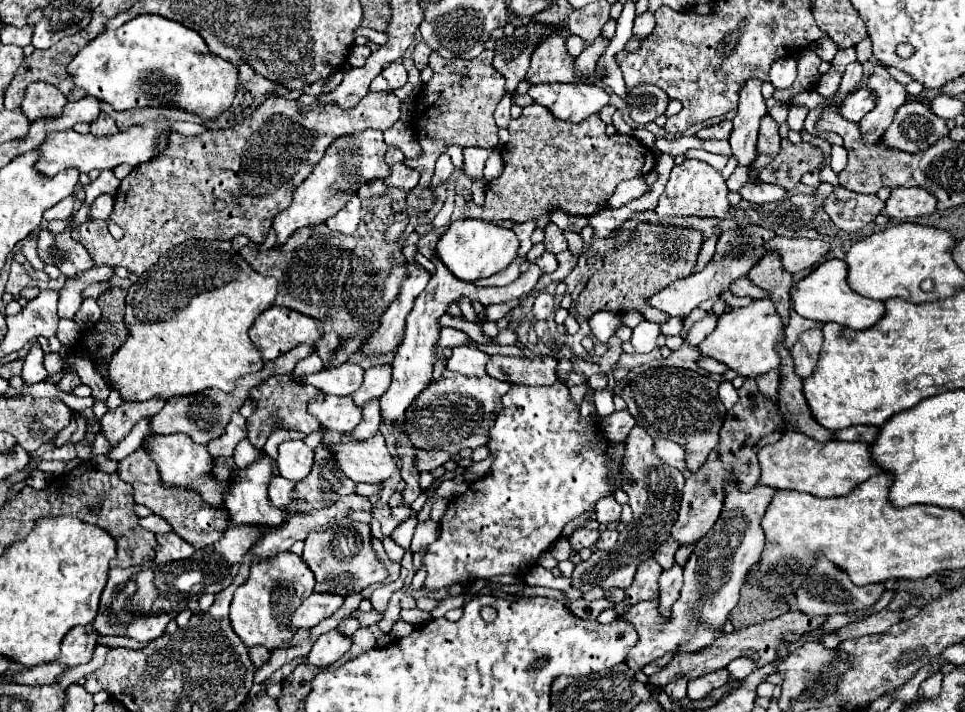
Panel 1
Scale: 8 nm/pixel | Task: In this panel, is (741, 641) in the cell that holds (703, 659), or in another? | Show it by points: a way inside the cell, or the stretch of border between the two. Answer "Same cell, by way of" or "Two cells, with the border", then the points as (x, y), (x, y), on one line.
Same cell, by way of (737, 642)

